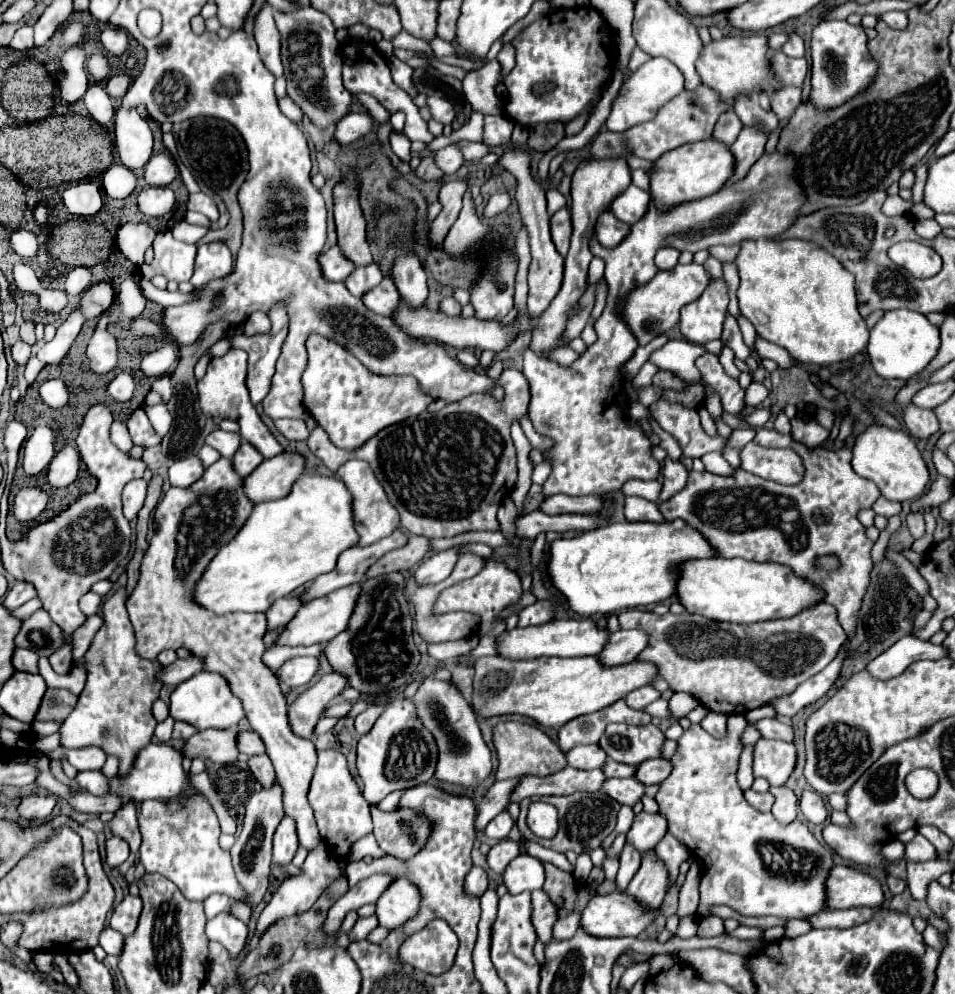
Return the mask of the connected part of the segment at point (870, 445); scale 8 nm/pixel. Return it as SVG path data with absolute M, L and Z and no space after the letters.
M869 426L857 436L853 446L853 470L857 470L859 476L875 482L881 496L891 502L917 500L931 484L929 468L915 446L915 440L905 430L889 430L885 426Z

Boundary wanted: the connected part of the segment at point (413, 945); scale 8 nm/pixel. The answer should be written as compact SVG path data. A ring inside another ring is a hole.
M431 920L421 932L401 942L399 958L431 976L439 976L453 966L459 940L445 920Z

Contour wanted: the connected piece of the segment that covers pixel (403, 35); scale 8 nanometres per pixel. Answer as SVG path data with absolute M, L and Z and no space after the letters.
M402 30L395 38L392 40L394 48L404 48L411 49L414 51L423 51L427 54L433 54L430 45L423 39L418 39L411 36L405 30Z

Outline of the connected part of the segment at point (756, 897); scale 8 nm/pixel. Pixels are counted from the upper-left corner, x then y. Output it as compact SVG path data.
M729 716L727 736L721 740L711 738L699 724L692 724L679 738L677 754L671 758L673 772L667 780L663 780L661 790L655 800L659 804L659 812L667 818L669 832L681 840L695 858L703 862L703 878L701 878L701 904L697 914L707 916L709 906L727 904L741 916L777 916L777 918L799 918L809 920L809 916L825 912L825 880L833 868L833 852L825 848L825 844L817 842L811 830L793 820L791 824L779 824L773 814L763 814L755 810L745 798L743 790L737 786L735 772L739 754L743 750L739 742L739 734L747 726L745 716Z

